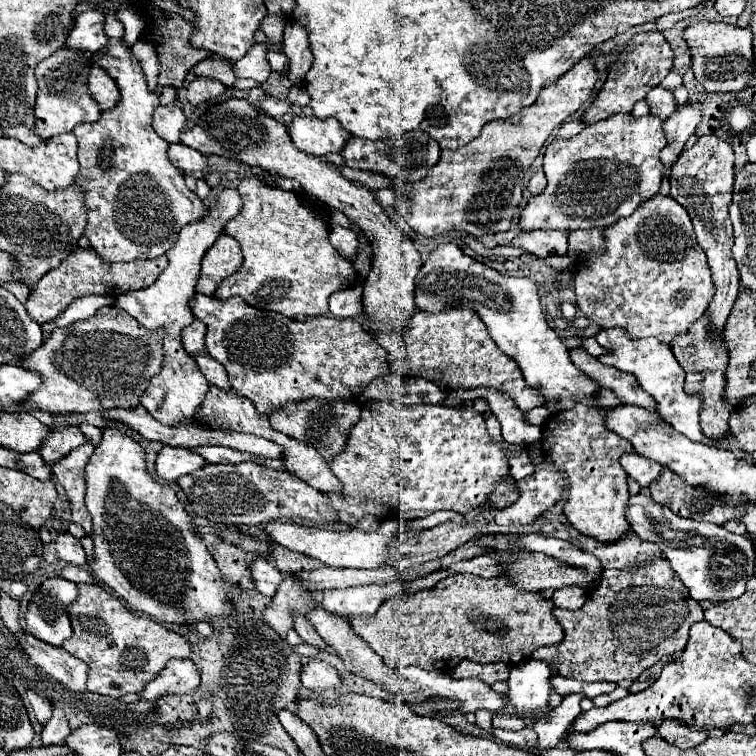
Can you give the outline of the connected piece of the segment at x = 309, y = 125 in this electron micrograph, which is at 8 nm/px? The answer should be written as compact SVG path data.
M293 117L287 131L297 149L315 157L339 153L347 139L351 139L335 117L325 121L319 121L317 117Z

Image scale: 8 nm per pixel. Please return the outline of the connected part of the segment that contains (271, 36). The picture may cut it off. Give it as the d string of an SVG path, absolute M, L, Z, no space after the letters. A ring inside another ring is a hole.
M267 15L261 21L259 29L267 35L267 39L269 39L267 47L269 49L273 49L273 51L281 51L283 49L283 43L281 43L281 39L283 39L283 27L285 27L285 23L277 15Z

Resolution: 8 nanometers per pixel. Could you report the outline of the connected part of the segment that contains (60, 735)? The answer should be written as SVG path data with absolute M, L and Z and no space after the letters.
M53 705L53 715L51 719L43 725L43 733L41 733L41 741L43 745L63 745L65 737L69 735L69 725L67 725L67 717L63 713L63 709Z

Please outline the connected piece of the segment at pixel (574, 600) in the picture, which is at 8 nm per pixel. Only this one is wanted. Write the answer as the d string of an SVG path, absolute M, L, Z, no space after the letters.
M563 587L553 595L553 603L561 609L581 609L585 599L587 599L587 591L579 587Z

